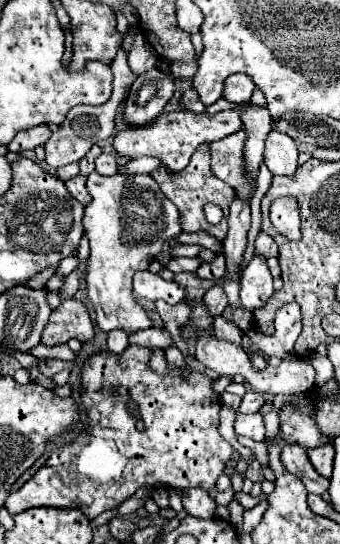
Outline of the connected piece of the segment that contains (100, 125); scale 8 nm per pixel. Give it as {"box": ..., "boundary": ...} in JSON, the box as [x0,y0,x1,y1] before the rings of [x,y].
{"box":[45,44,135,168],"boundary":[[[119,44],[119,52],[117,52],[115,62],[113,62],[111,68],[113,68],[113,74],[115,74],[115,80],[113,80],[115,88],[113,88],[113,96],[109,98],[109,102],[105,106],[75,106],[75,108],[71,108],[65,122],[63,122],[63,126],[59,126],[53,132],[53,136],[47,140],[47,144],[45,144],[45,152],[47,152],[45,162],[51,168],[59,168],[59,166],[65,166],[65,164],[71,164],[71,162],[79,162],[89,152],[89,148],[93,144],[99,144],[99,142],[113,136],[115,112],[117,112],[121,100],[125,100],[129,90],[131,90],[131,86],[127,86],[127,74],[129,72],[135,74],[127,64],[127,52],[125,52],[123,44]]]}

